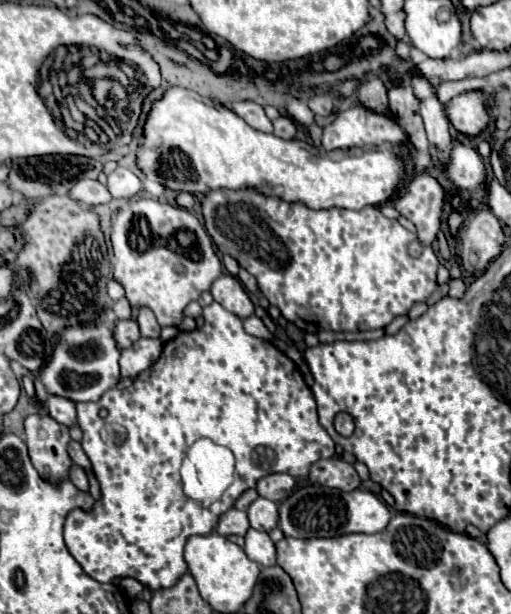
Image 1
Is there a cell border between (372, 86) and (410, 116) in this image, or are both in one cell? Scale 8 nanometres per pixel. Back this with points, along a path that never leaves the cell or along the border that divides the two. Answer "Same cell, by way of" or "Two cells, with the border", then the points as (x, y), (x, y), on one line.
Two cells, with the border (388, 83), (388, 101), (391, 109), (390, 115)

